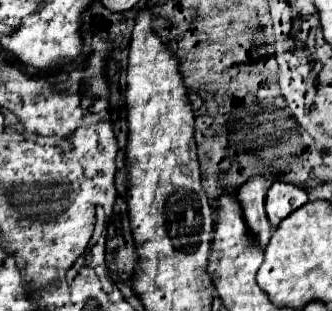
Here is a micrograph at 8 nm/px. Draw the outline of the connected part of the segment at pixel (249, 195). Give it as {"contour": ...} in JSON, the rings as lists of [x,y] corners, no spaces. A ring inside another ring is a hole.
{"contour":[[[253,176],[239,190],[239,204],[243,204],[243,218],[247,220],[247,226],[251,226],[251,232],[255,232],[261,248],[269,244],[269,238],[273,234],[273,226],[269,224],[265,214],[265,194],[269,186],[271,186],[269,180]]]}

